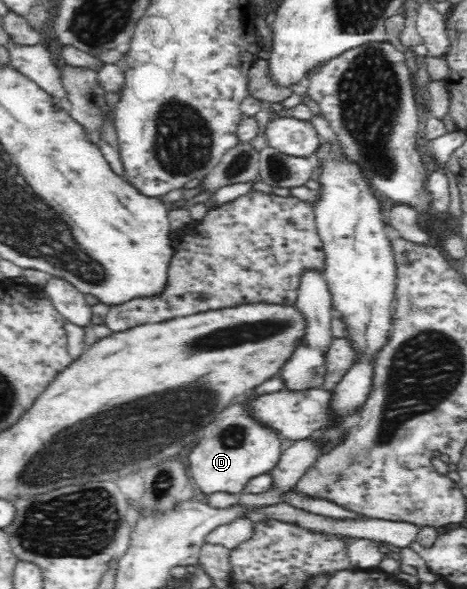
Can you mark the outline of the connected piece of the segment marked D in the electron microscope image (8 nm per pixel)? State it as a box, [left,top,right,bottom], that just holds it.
[186,403,282,499]

